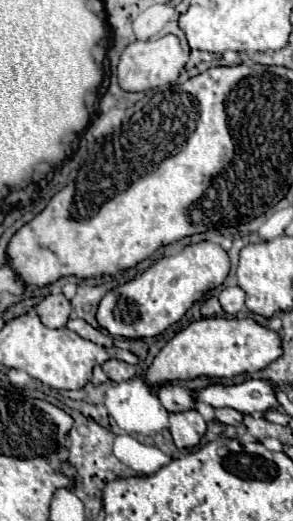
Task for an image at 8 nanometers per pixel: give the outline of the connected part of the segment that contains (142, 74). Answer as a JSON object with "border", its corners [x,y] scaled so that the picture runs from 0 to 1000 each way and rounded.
{"border":[[[563,67],[549,75],[454,79],[413,106],[406,117],[406,163],[420,175],[495,175],[515,167],[549,167],[590,159],[611,148],[618,129],[638,121],[645,102],[618,94],[611,71]]]}

